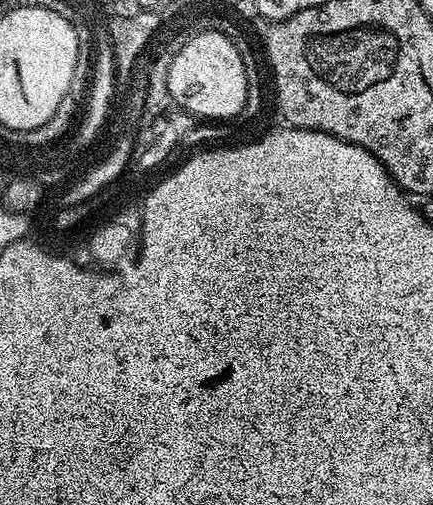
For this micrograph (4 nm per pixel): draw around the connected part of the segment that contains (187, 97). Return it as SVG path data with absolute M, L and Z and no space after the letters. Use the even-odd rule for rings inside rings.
M218 32L192 35L184 49L176 53L168 69L168 93L171 100L175 104L179 103L184 110L191 111L194 115L203 115L201 118L206 121L230 121L233 115L241 116L246 87L245 67L242 64L240 53L237 52L233 41Z

